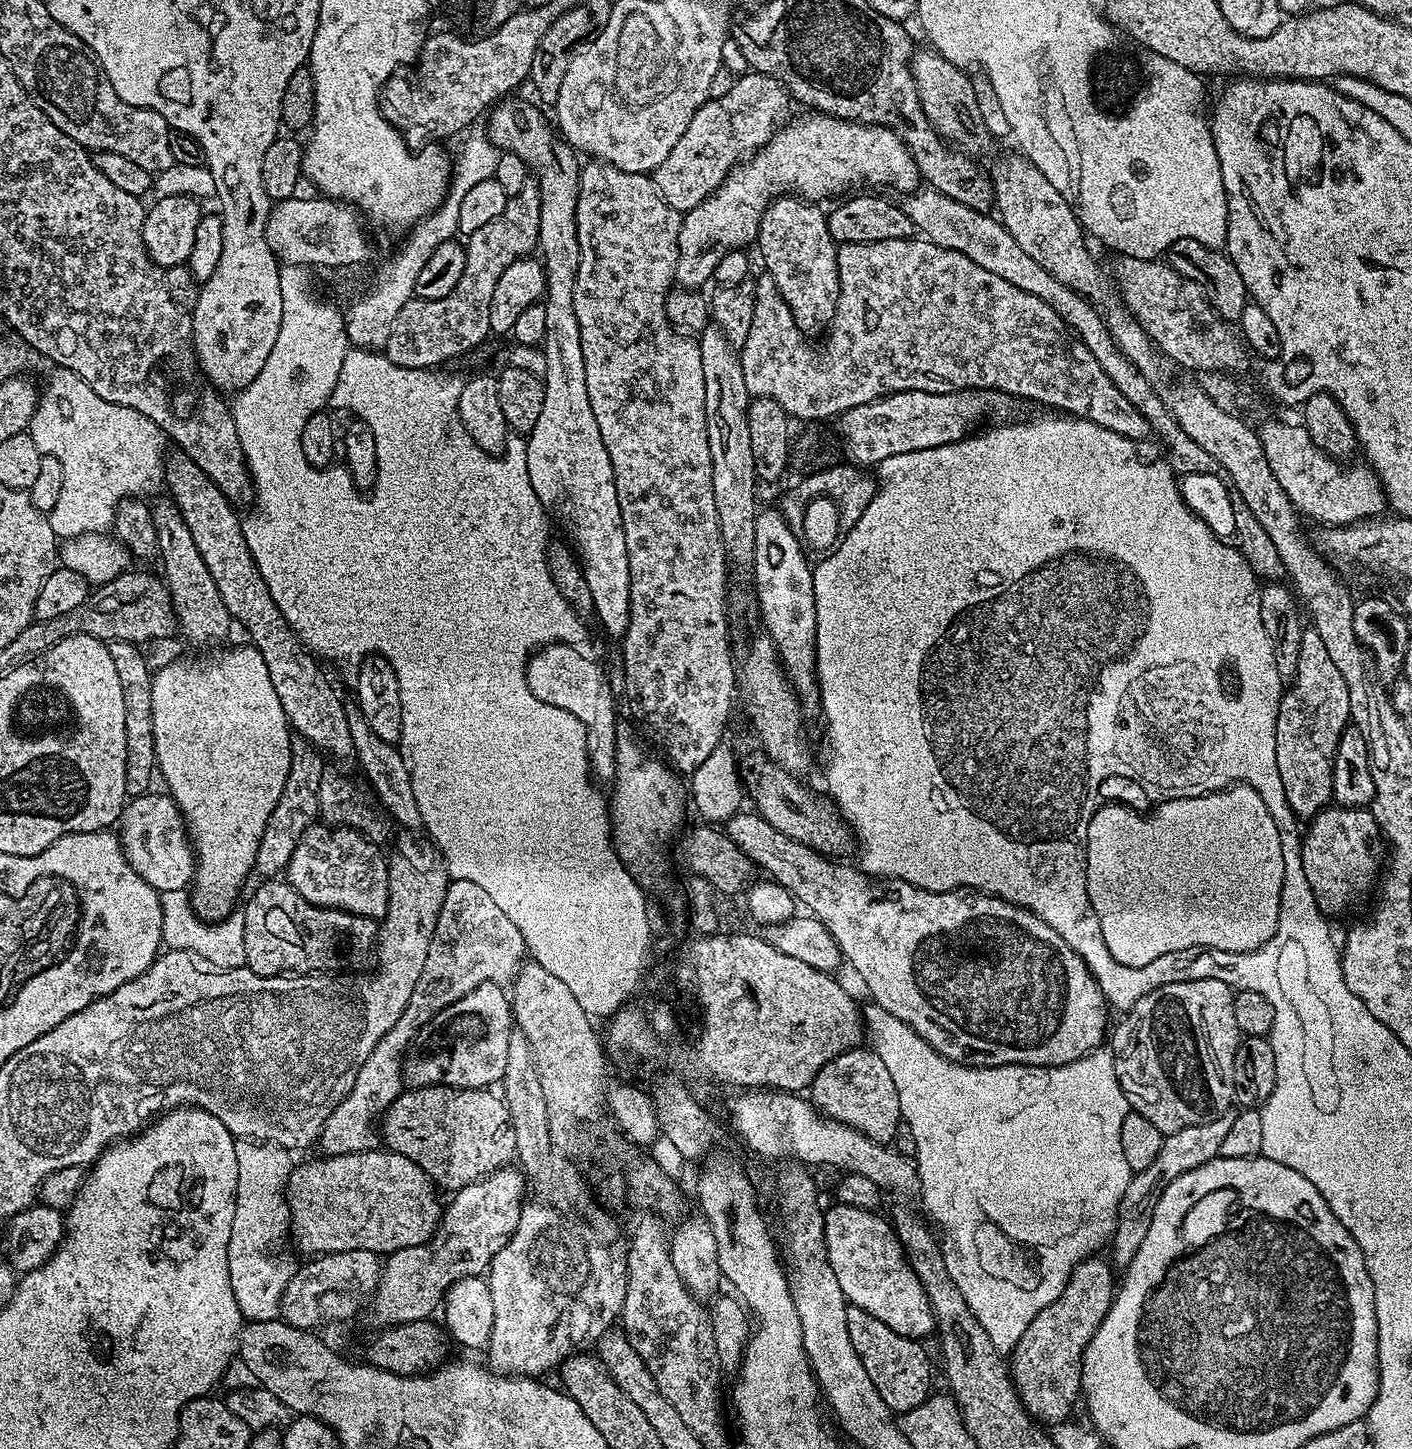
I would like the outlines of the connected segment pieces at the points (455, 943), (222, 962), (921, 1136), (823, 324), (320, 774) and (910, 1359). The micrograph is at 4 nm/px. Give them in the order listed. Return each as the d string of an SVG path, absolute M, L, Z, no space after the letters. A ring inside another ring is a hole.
M452 880L446 890L446 898L442 902L442 910L438 914L438 922L434 926L434 938L430 942L430 950L426 954L426 966L422 966L422 974L416 983L416 990L408 999L404 1012L398 1022L376 1043L370 1058L362 1062L362 1070L358 1070L358 1078L354 1078L354 1086L345 1100L348 1104L356 1104L356 1108L368 1108L374 1117L379 1117L395 1100L399 1100L406 1088L404 1062L409 1048L400 1044L400 1036L409 1043L416 1039L421 1028L429 1024L440 1013L441 1007L430 1000L424 992L452 992L456 996L470 994L483 984L499 984L508 986L516 979L526 960L524 939L502 914L502 909L482 890L482 886L474 886L474 882Z
M166 890L159 893L160 909L162 910L162 940L171 951L187 952L193 957L205 960L205 965L216 970L245 967L246 946L244 945L244 922L239 915L229 920L221 919L215 928L212 924L203 924L196 917L192 904L188 901L187 891L175 892Z
M875 1002L869 1003L862 1012L866 1021L867 1031L870 1033L871 1047L886 1062L886 1070L890 1070L890 1078L894 1078L894 1086L900 1092L900 1114L902 1120L910 1124L917 1142L917 1154L914 1159L916 1173L920 1176L919 1191L924 1192L924 1208L948 1231L948 1236L956 1244L964 1247L964 1268L968 1272L952 1272L952 1281L962 1290L962 1298L970 1306L970 1310L978 1318L980 1325L992 1340L997 1350L1011 1349L1022 1338L1026 1326L1066 1286L1070 1274L1083 1260L1095 1257L1100 1247L1107 1245L1112 1239L1112 1232L1116 1228L1116 1211L1118 1202L1122 1202L1122 1194L1126 1194L1126 1186L1130 1186L1133 1173L1130 1166L1126 1166L1126 1158L1122 1154L1122 1122L1130 1111L1128 1099L1125 1098L1116 1071L1112 1065L1112 1053L1108 1050L1097 1050L1083 1056L1072 1064L1063 1064L1057 1068L1032 1068L1029 1064L1007 1064L1001 1068L969 1068L967 1064L955 1064L934 1051L930 1045L908 1024L904 1024L894 1014L879 1008ZM1008 1192L1028 1192L1028 1196L1008 1196ZM1004 1200L1028 1200L1028 1212L1012 1212L1012 1208L1020 1208L1020 1204L1004 1204ZM944 1204L956 1204L956 1208L964 1208L964 1212L956 1212L956 1216L948 1216L944 1212ZM976 1208L1008 1208L1008 1212L976 1212ZM996 1224L1004 1224L1004 1232L996 1232Z
M792 194L772 201L760 219L760 256L764 259L763 271L778 286L794 322L801 332L820 332L831 325L836 316L840 297L840 279L836 265L836 249L828 229L828 217L819 212L815 203Z
M293 739L290 774L274 810L266 822L266 830L262 834L258 846L255 871L261 872L261 877L272 878L283 873L288 867L290 858L294 854L296 844L302 838L302 834L309 826L317 823L318 817L321 815L320 787L326 781L323 759L325 760L325 757L320 749L315 748L309 740Z
M848 1306L845 1312L850 1342L866 1374L870 1374L870 1382L874 1382L874 1390L878 1390L882 1402L886 1402L893 1414L903 1414L917 1408L929 1395L928 1386L932 1382L932 1364L920 1345L923 1343L919 1339L890 1330L886 1322L878 1322L878 1318L861 1308Z

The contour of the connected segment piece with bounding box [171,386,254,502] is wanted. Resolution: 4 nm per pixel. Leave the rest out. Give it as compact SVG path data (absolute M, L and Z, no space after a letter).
M209 386L208 396L204 396L204 404L199 410L194 410L191 423L180 432L171 436L175 447L182 450L198 467L220 488L222 494L232 502L237 502L243 496L251 497L254 492L250 483L250 473L246 467L242 442L238 438L236 418L233 409L224 400L220 400L221 393Z

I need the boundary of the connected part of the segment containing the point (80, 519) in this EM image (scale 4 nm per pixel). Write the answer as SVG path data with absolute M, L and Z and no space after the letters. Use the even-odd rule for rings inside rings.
M59 366L51 369L48 381L42 384L42 395L32 415L30 435L38 446L40 453L58 458L62 462L64 485L62 498L58 498L58 506L47 513L50 526L58 538L77 536L83 532L107 533L116 519L116 508L125 498L136 498L140 492L150 492L156 483L165 479L165 457L160 457L161 433L156 423L147 420L140 412L126 406L118 406L114 402L106 402L106 398L98 398L94 390L79 376L68 368Z

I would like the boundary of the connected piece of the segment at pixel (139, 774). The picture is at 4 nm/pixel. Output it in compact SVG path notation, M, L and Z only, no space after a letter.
M109 640L107 645L110 658L114 661L114 670L118 670L118 683L122 685L122 706L126 706L126 793L129 797L142 796L153 787L152 775L155 777L158 772L154 742L154 710L152 709L154 668L153 665L148 665L143 652L145 649L139 644L132 644L129 640Z

